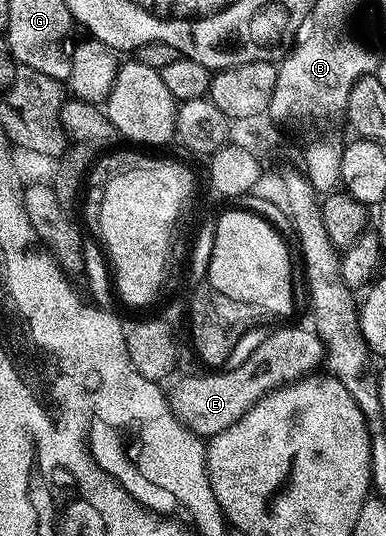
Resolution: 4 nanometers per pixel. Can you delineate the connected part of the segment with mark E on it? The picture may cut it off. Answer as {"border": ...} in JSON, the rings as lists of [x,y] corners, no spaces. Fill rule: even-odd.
{"border":[[[306,327],[306,329],[277,329],[274,333],[271,331],[265,333],[263,343],[259,343],[259,347],[255,347],[255,352],[251,355],[251,359],[247,359],[247,363],[239,363],[239,367],[234,369],[226,368],[224,371],[209,371],[206,377],[185,377],[177,386],[172,390],[168,390],[167,396],[169,399],[169,406],[173,412],[173,418],[179,423],[183,423],[183,427],[187,427],[196,437],[202,439],[208,439],[213,437],[219,431],[223,431],[227,427],[231,427],[231,423],[235,423],[240,417],[251,408],[251,406],[258,401],[259,398],[264,397],[266,393],[272,393],[274,389],[279,389],[283,385],[289,385],[292,381],[296,381],[300,378],[310,376],[314,372],[313,369],[316,365],[322,364],[325,355],[325,346],[321,343],[321,338],[317,336],[316,332],[312,328]]]}

